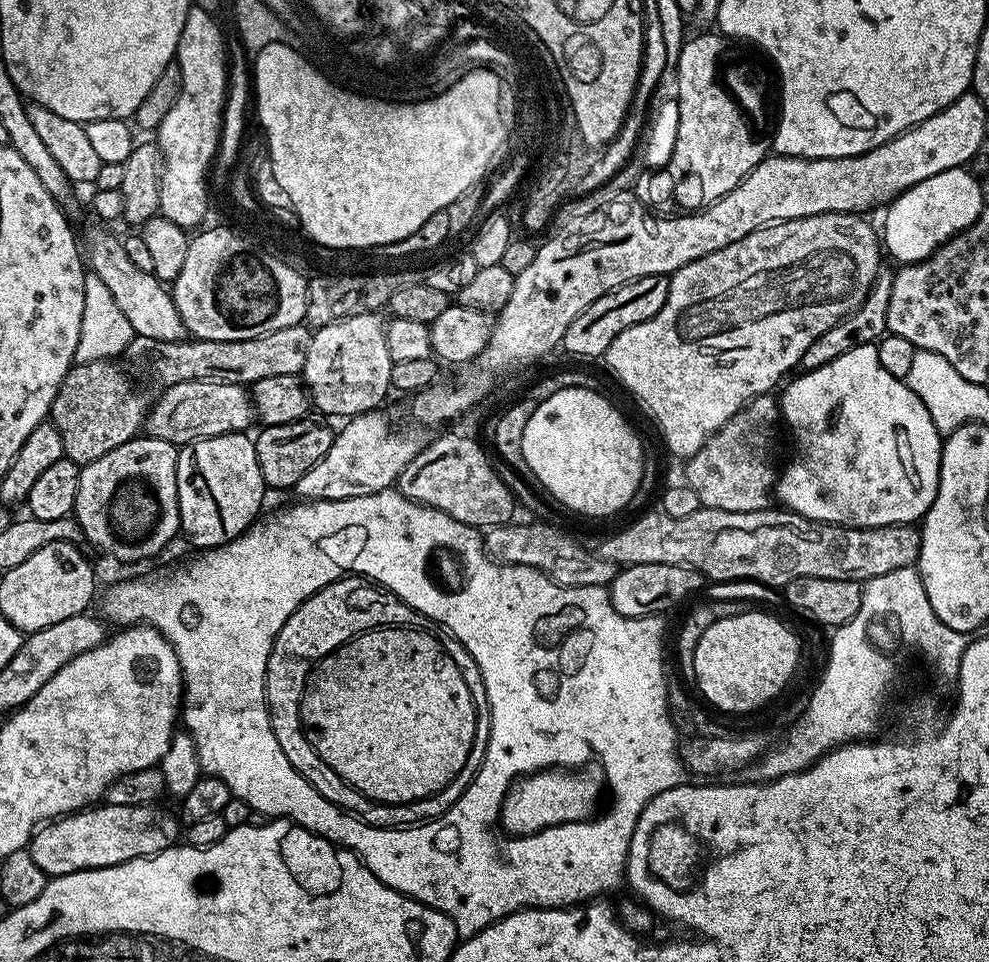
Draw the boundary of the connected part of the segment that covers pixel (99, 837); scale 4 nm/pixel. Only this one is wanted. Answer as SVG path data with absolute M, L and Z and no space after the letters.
M104 802L69 812L67 816L37 827L26 850L49 878L91 868L109 868L139 856L153 856L173 847L179 841L176 839L182 836L181 821L173 813L172 817L156 807L160 806L118 806Z

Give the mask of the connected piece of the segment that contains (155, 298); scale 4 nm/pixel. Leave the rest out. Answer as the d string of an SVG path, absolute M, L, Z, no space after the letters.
M96 226L85 236L82 236L82 252L86 257L86 264L98 278L106 284L107 289L114 296L118 308L125 314L133 327L135 335L142 338L154 338L162 342L174 342L185 339L184 323L172 301L171 291L151 272L138 270L130 258L126 258L126 250L121 237L107 232L107 227Z

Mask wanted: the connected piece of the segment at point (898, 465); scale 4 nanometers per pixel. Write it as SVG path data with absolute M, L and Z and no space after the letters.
M876 344L854 346L854 350L846 350L846 354L838 354L838 358L834 358L832 362L826 362L826 366L818 366L809 372L801 371L799 375L793 375L783 385L783 388L785 387L784 393L779 393L778 396L782 424L783 427L786 426L792 431L792 444L796 447L796 453L793 454L792 461L779 473L774 489L775 499L780 499L781 502L779 501L779 503L787 511L797 512L800 516L818 522L841 524L847 528L885 528L895 524L915 525L922 521L927 511L930 510L931 503L934 502L935 495L938 492L942 443L942 434L934 426L934 422L930 418L930 412L926 410L922 398L918 398L918 394L914 394L914 390L908 387L901 377L890 374L883 368L882 362L878 362Z

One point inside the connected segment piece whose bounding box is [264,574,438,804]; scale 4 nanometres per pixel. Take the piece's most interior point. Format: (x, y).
(353, 604)

